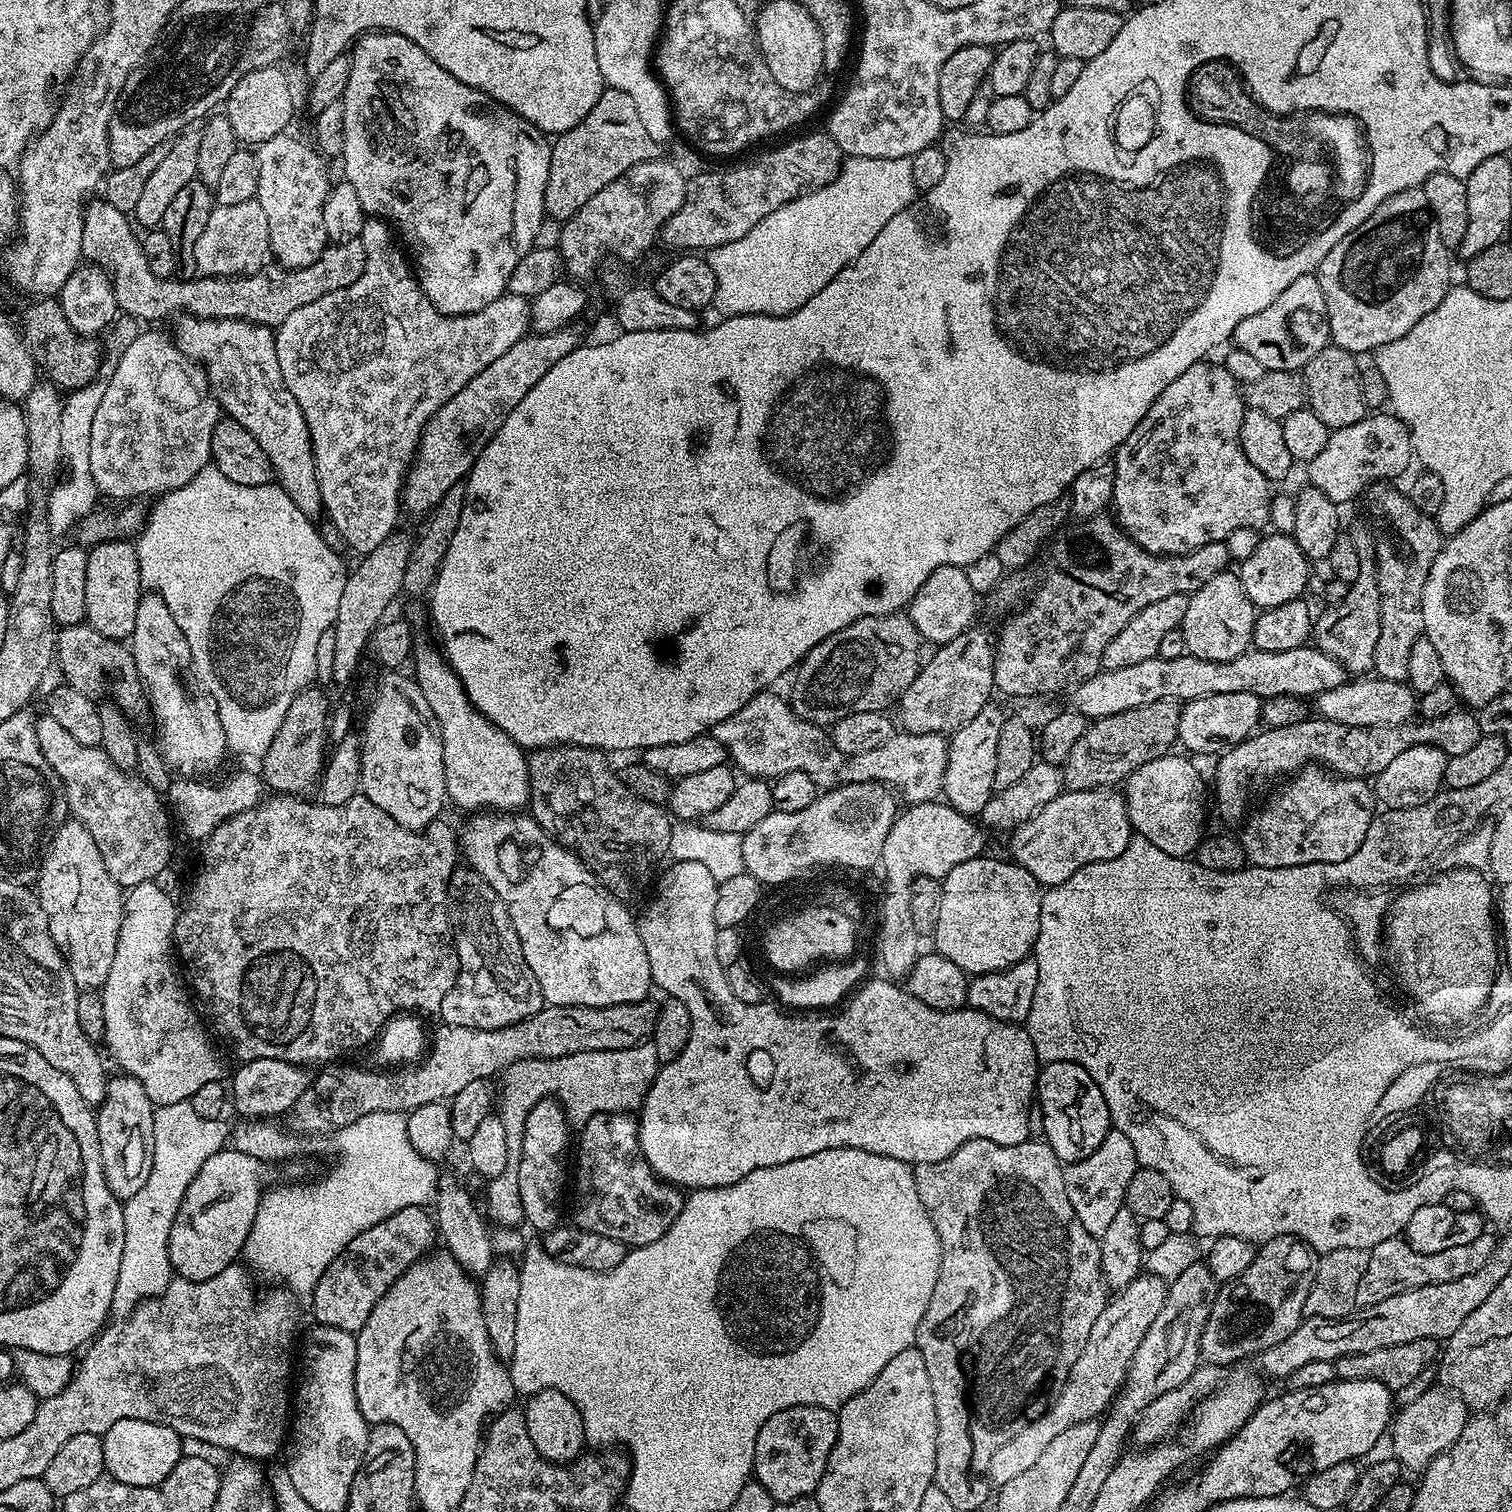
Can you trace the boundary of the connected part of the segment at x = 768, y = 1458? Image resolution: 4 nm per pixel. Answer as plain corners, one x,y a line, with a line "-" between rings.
799,1404
774,1414
756,1435
756,1453
752,1459
755,1479
777,1504
812,1496
826,1470
837,1430
838,1416
830,1408

